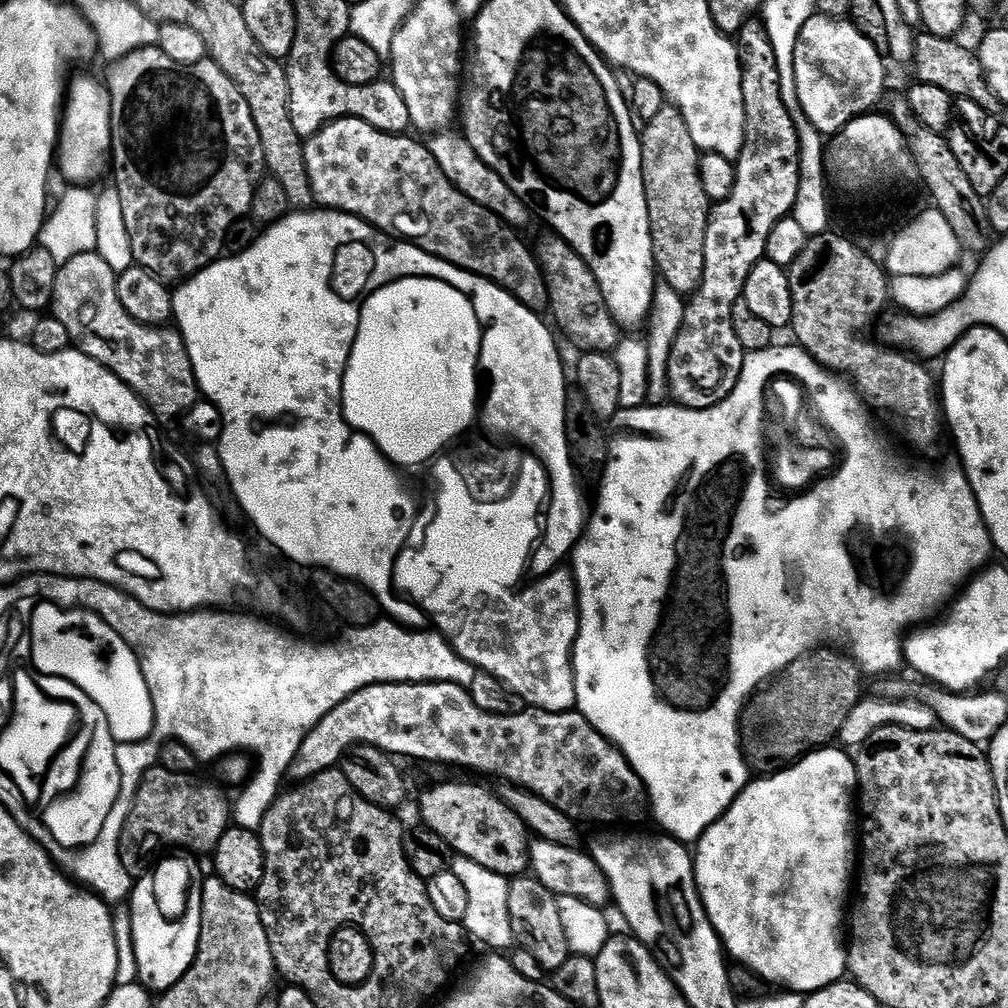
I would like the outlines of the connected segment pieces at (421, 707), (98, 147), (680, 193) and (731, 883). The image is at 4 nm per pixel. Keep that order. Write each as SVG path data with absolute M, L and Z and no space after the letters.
M371 684L330 710L330 714L310 730L298 754L287 765L288 772L293 781L310 780L319 772L337 767L348 749L362 744L381 748L396 758L413 756L416 760L437 760L440 764L457 764L460 768L501 776L501 781L533 792L577 822L632 824L650 812L648 790L631 762L579 710L546 712L529 707L513 716L499 716L478 707L471 691L459 684Z
M92 76L73 79L66 88L66 103L62 109L62 129L58 145L58 165L66 179L76 186L92 186L104 176L108 168L108 155L112 152L112 96Z
M676 144L669 152L660 156L656 164L656 173L650 176L650 207L652 209L652 235L656 241L659 252L658 268L668 279L668 284L676 292L692 294L697 288L694 282L698 282L698 276L703 276L702 266L702 244L706 244L709 216L706 215L706 201L708 198L708 185L704 182L702 175L702 160L695 147L689 146L684 149L682 145Z
M825 746L823 748L818 748L814 752L808 753L808 755L801 758L802 766L798 766L798 770L792 768L792 774L786 774L778 780L792 780L792 782L768 782L764 784L758 778L758 786L754 786L751 782L746 785L745 788L740 792L739 798L731 804L728 808L731 810L732 815L725 815L722 818L718 818L718 822L714 822L714 826L710 826L706 830L704 837L698 841L694 848L694 863L696 865L696 888L700 892L700 901L704 904L704 909L706 914L710 918L710 922L714 926L714 930L720 935L720 943L724 945L724 951L733 961L737 960L740 964L745 964L752 972L757 972L764 980L769 980L772 984L781 984L779 987L781 989L787 990L789 992L799 992L801 994L811 994L822 990L830 986L831 984L841 983L845 979L846 973L848 972L848 948L846 947L846 913L850 908L850 900L848 904L848 895L853 895L854 892L854 876L852 880L852 867L857 867L858 864L858 840L852 837L852 796L854 800L854 789L858 784L858 777L856 774L856 760L853 757L848 757L842 749L836 748L837 746Z

